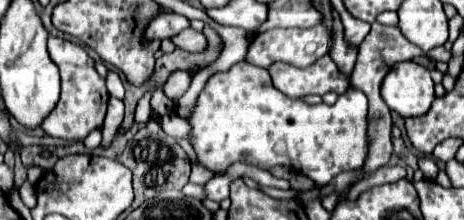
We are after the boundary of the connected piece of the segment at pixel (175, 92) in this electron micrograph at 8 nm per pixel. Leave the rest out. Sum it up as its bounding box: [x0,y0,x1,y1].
[164,70,192,100]

